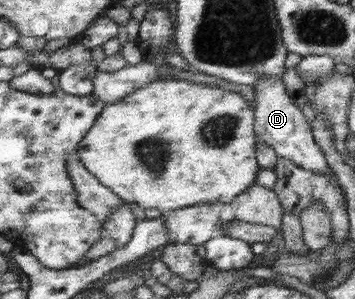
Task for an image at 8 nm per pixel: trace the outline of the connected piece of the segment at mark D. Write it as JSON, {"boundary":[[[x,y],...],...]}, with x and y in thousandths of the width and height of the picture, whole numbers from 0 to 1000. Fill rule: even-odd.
{"boundary":[[[732,261],[718,284],[724,361],[718,361],[718,438],[724,465],[766,488],[789,528],[811,528],[823,545],[885,579],[941,579],[904,492],[887,475],[876,415],[862,381],[823,341],[811,294],[792,261]]]}

